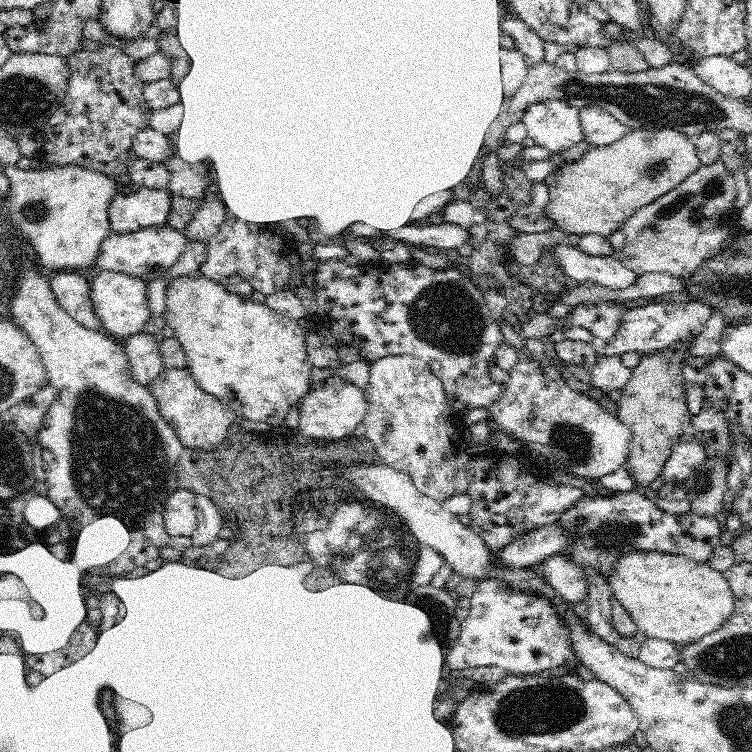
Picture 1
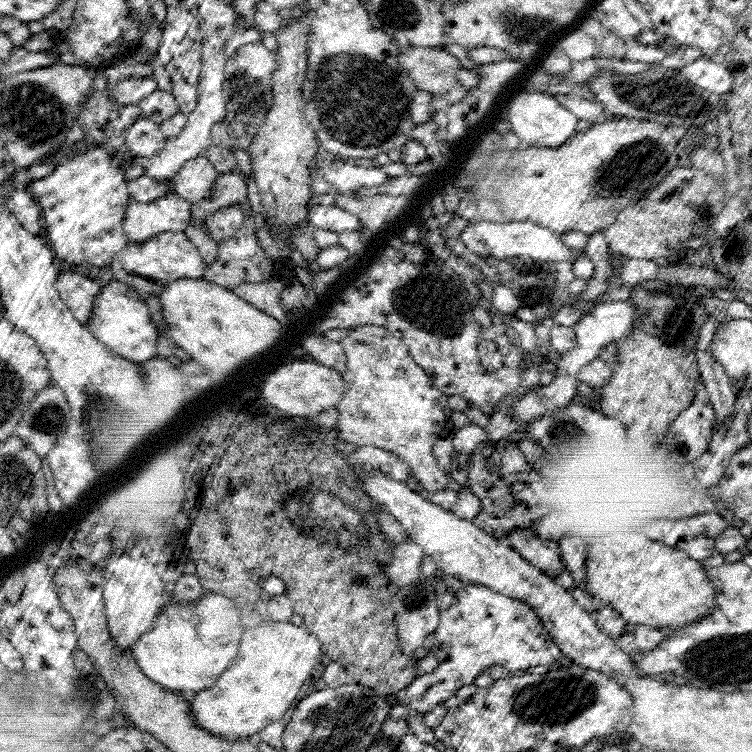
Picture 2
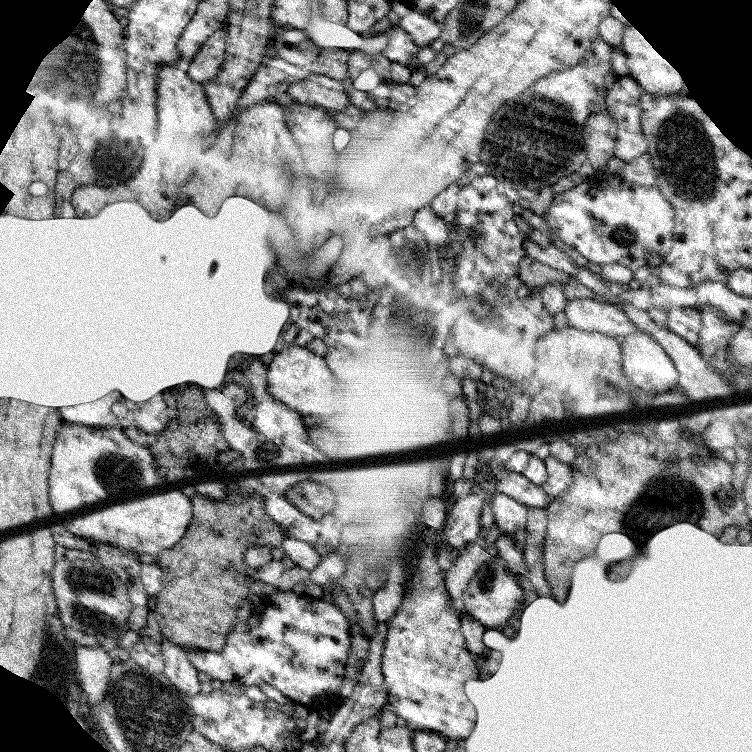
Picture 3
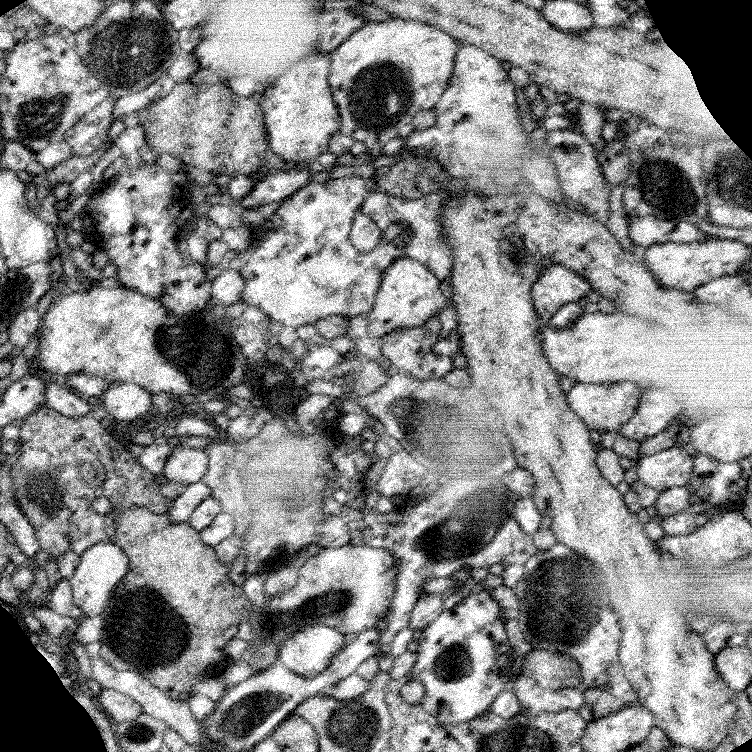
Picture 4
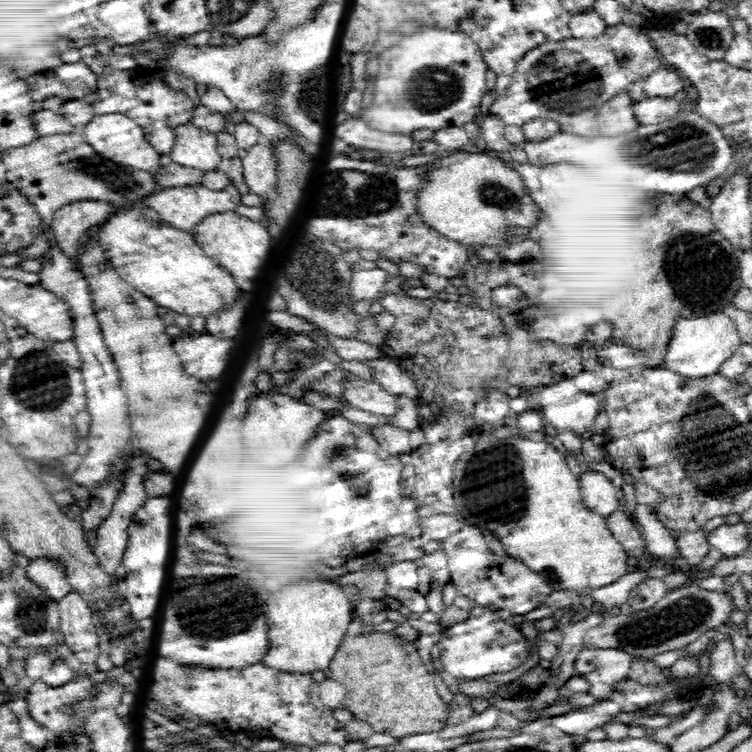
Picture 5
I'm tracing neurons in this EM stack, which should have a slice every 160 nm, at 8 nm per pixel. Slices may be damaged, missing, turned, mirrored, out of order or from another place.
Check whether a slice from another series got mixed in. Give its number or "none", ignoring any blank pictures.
none

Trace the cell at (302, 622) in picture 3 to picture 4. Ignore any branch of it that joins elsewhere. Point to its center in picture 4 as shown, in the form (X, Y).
(136, 220)

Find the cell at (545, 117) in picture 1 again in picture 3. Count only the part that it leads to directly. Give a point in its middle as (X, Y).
(646, 364)

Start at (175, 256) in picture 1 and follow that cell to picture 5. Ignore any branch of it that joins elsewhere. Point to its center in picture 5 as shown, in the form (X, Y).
(240, 246)

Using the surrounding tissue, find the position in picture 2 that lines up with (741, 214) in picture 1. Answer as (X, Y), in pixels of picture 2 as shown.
(732, 205)

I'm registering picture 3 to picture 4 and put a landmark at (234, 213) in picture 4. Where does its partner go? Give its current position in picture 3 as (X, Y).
(272, 554)

